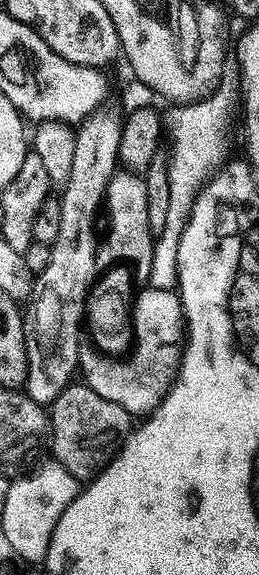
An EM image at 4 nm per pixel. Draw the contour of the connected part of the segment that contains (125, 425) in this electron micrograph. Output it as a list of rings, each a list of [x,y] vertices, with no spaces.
[[[70,383],[47,409],[47,438],[49,437],[49,449],[53,452],[50,453],[52,460],[67,467],[67,471],[71,471],[71,475],[78,479],[92,478],[107,460],[105,448],[113,440],[116,442],[122,435],[128,434],[131,428],[129,421],[131,415],[123,407],[119,407],[119,403],[111,403],[111,399],[103,399],[103,395],[95,395],[95,391],[91,391],[91,387],[83,383]]]

